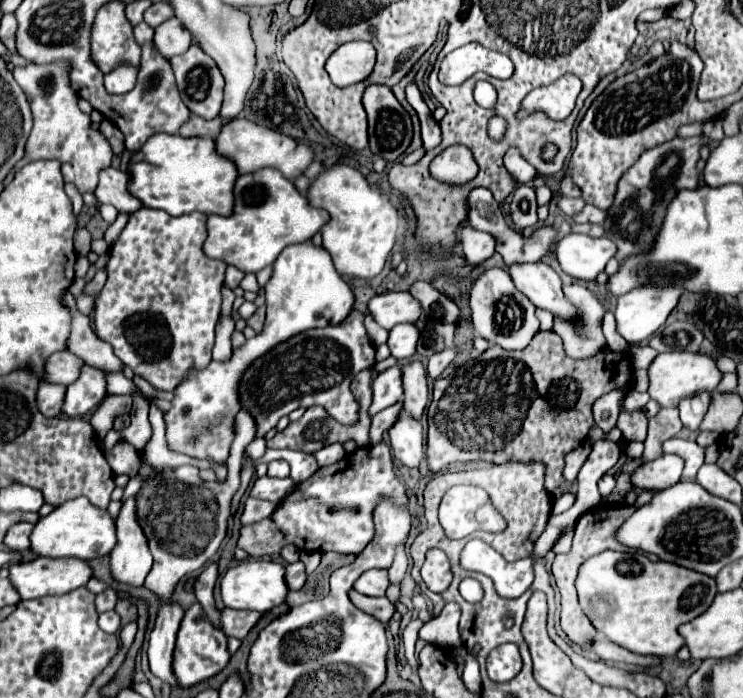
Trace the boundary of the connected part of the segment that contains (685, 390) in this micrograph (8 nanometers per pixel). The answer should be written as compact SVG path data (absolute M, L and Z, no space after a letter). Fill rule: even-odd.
M670 352L654 358L654 364L648 368L648 376L650 376L648 388L650 398L654 398L662 408L670 408L678 406L678 402L686 396L694 396L698 392L714 392L722 378L722 372L716 368L716 362L706 354Z

